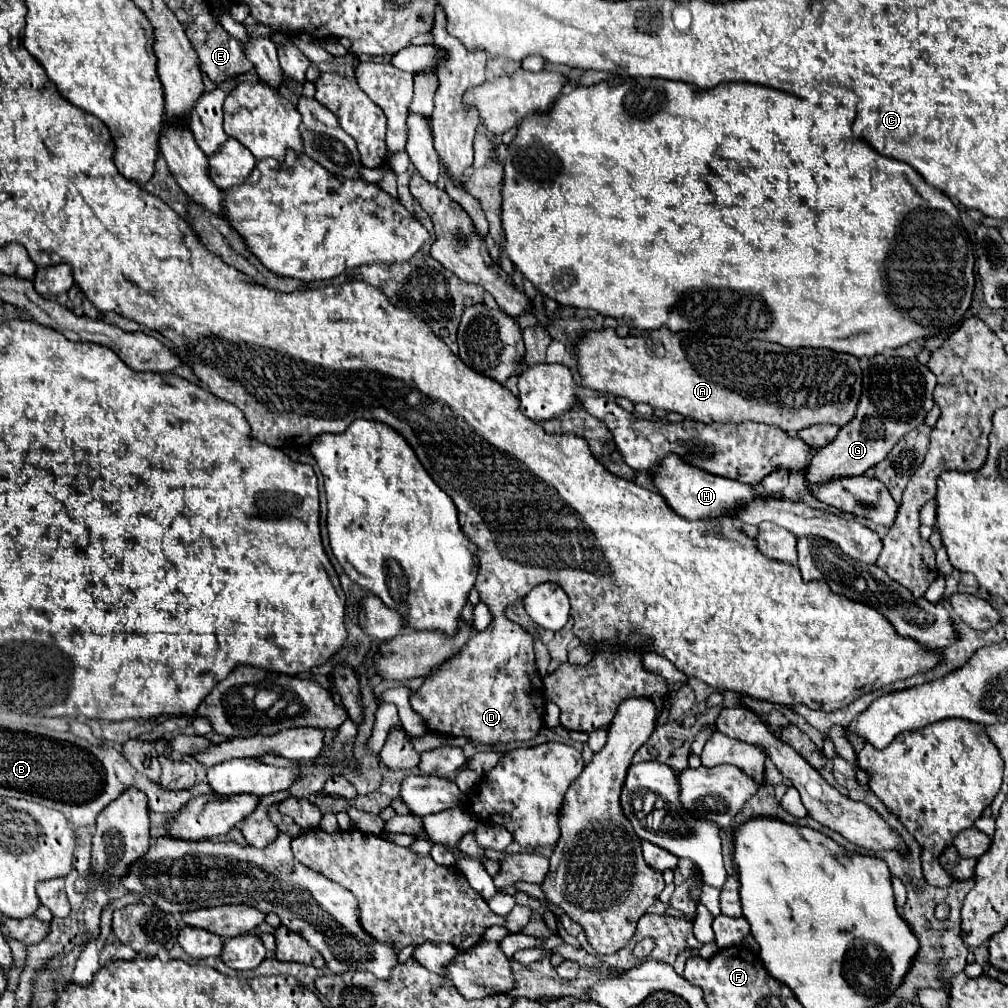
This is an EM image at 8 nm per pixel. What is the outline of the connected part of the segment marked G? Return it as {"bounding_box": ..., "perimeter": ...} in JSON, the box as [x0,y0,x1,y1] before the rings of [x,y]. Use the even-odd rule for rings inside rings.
{"bounding_box":[805,353,935,493],"perimeter":[[[887,353],[871,357],[863,369],[863,395],[857,415],[839,431],[835,441],[817,449],[817,455],[811,457],[805,477],[805,491],[811,493],[815,485],[839,477],[863,475],[873,469],[905,433],[923,423],[925,415],[933,407],[933,389],[935,375],[919,361],[905,361]]]}

